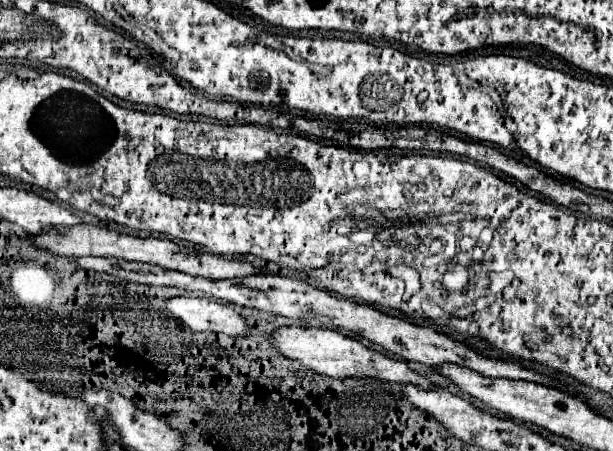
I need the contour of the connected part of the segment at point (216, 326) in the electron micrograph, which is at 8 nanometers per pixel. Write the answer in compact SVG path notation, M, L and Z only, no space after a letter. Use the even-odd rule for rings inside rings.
M177 296L165 300L167 310L187 324L193 332L225 332L229 336L243 336L247 332L247 320L223 302L199 298L199 296Z

